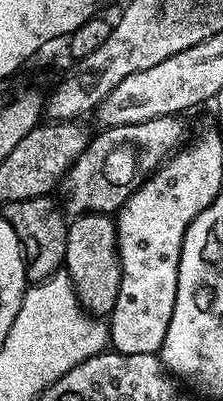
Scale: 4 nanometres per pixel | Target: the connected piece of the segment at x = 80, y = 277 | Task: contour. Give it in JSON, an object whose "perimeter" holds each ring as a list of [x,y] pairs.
{"perimeter":[[[87,212],[68,221],[67,254],[63,265],[68,272],[77,300],[86,313],[108,317],[115,306],[121,281],[121,259],[117,253],[117,225],[112,215]]]}

